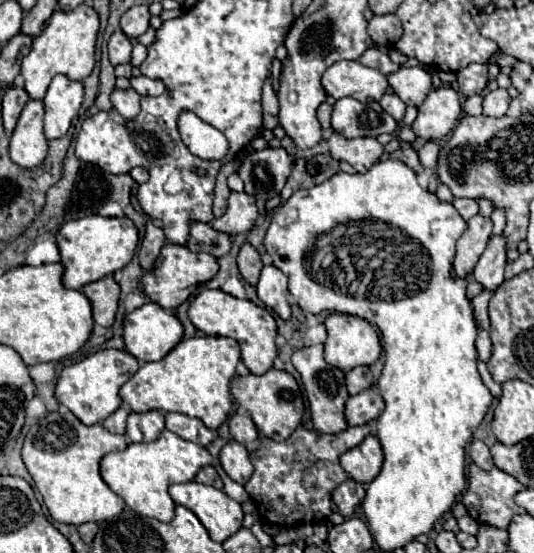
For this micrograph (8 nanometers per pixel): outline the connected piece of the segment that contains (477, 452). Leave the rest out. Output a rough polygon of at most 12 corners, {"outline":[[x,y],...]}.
{"outline":[[482,440],[468,448],[470,458],[482,470],[494,468],[490,450]]}

